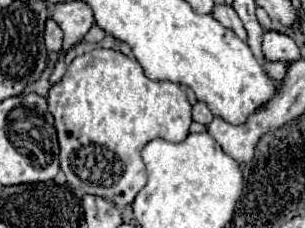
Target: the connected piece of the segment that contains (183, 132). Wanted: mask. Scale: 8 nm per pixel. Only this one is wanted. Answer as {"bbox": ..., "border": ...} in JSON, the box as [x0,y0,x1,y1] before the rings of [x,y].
{"bbox":[47,49,191,209],"border":[[[93,49],[77,57],[67,67],[63,79],[49,87],[47,105],[55,117],[55,129],[61,147],[59,163],[67,177],[67,185],[79,189],[81,193],[103,197],[121,209],[131,205],[147,183],[147,171],[141,159],[143,147],[157,137],[179,143],[189,135],[191,125],[191,103],[187,101],[185,91],[175,83],[147,79],[135,59],[125,57],[115,49]]]}

